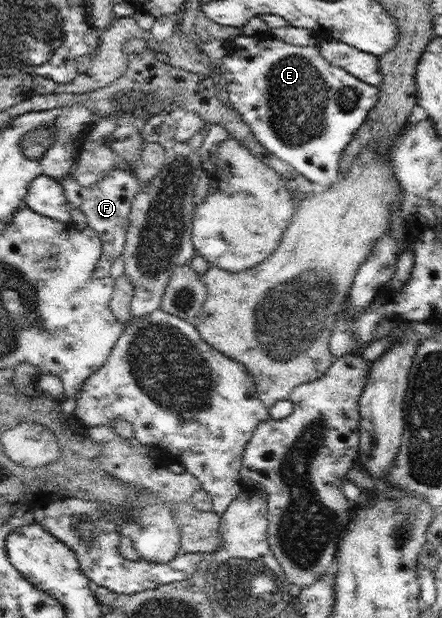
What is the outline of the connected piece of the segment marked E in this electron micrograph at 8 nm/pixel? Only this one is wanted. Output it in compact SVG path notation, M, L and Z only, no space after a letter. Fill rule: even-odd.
M266 32L254 35L237 35L224 41L224 48L226 55L222 58L222 65L220 67L223 78L226 79L227 92L229 96L229 104L234 106L244 119L244 122L253 130L257 142L260 142L264 149L272 152L274 156L280 158L281 161L288 162L304 179L308 180L310 185L318 184L324 189L330 188L332 184L340 179L340 157L344 153L344 149L354 139L356 131L359 131L362 123L366 120L368 113L375 107L378 100L380 89L377 86L372 86L353 74L350 74L344 68L330 64L320 52L316 45L312 46L296 46L290 42L284 42L279 38L273 38Z

